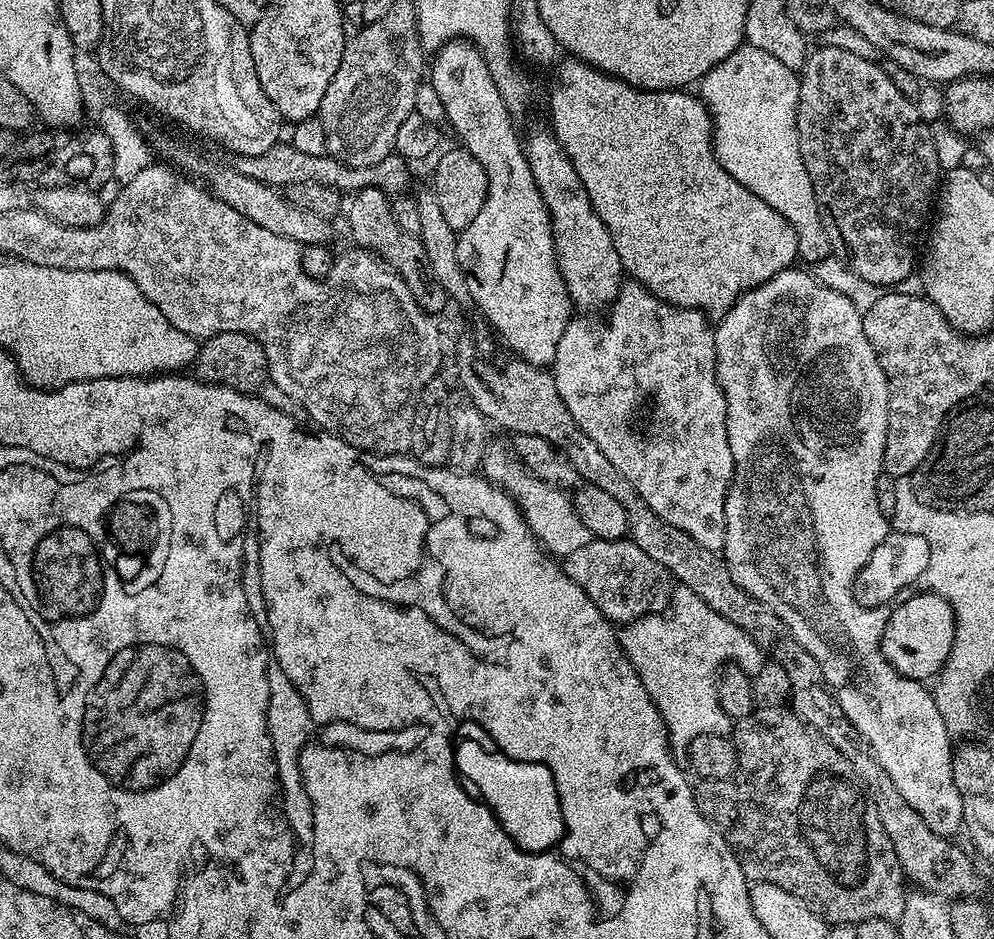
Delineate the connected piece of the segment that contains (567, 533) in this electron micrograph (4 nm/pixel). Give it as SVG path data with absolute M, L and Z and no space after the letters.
M489 451L486 456L487 468L489 472L487 475L495 478L510 499L518 505L520 513L524 515L524 521L530 526L530 530L545 552L553 557L563 558L574 554L574 550L586 546L586 542L594 539L590 530L582 526L582 518L578 518L573 497L565 489L542 482L542 478L530 474L519 462L513 460L512 464L511 458L504 452Z

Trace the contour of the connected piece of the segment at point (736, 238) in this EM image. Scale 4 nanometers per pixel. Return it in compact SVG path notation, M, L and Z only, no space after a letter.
M575 58L565 59L565 64L556 72L556 85L552 88L552 124L550 131L562 150L570 158L574 170L578 170L578 178L582 178L582 186L586 186L586 194L590 194L590 202L602 218L610 238L614 242L614 250L618 250L618 258L622 262L625 273L635 283L646 286L650 294L662 298L668 304L679 308L696 308L709 318L725 316L734 306L734 302L745 292L756 288L762 282L774 278L778 273L786 271L797 263L798 238L794 234L794 226L774 210L774 206L766 206L758 194L750 194L742 182L730 178L726 170L718 162L716 151L712 148L712 115L704 105L699 95L688 90L673 90L671 92L646 92L622 82L616 76L607 76L597 68Z

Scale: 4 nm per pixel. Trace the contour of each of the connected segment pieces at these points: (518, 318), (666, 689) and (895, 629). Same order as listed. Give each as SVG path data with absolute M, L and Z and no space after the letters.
M466 39L451 40L434 52L430 60L430 82L434 90L438 90L447 123L452 123L460 138L459 143L474 154L478 162L482 162L482 170L486 170L488 179L482 210L478 210L470 226L459 229L456 238L458 262L466 274L472 304L480 307L481 314L492 323L491 331L497 337L500 335L516 351L513 353L519 359L539 368L548 368L554 362L554 354L558 354L562 330L566 330L569 320L573 319L574 305L556 261L548 207L534 182L521 137L516 137L516 128L512 125L514 117L508 111L502 94L498 94L498 86L487 69L483 55Z
M683 586L673 587L672 602L663 614L649 614L625 624L619 629L618 635L626 658L630 658L630 662L636 667L637 674L642 678L642 686L646 686L654 706L658 706L662 714L664 725L668 727L669 745L676 754L687 753L690 742L698 738L698 734L705 732L706 728L710 732L721 731L722 726L716 720L704 724L704 716L721 715L719 698L712 700L712 696L708 696L708 664L712 664L712 660L719 660L723 664L731 662L735 667L741 668L748 664L748 656L752 656L752 660L766 660L765 653L737 624L706 606L706 602L702 602L702 598L694 594L694 590Z
M917 592L917 596L912 596L909 600L901 599L896 605L901 604L892 613L887 613L880 649L886 662L890 662L898 674L911 680L928 682L928 679L931 681L939 677L948 661L950 650L954 646L956 619L950 602L933 592Z

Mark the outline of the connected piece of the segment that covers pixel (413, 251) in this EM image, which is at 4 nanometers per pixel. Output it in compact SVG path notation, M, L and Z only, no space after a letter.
M362 188L347 201L346 216L348 212L348 232L353 236L359 247L367 248L376 253L381 260L387 262L406 282L406 290L422 306L422 310L429 314L439 314L450 301L446 290L438 286L438 278L430 270L430 262L426 250L422 246L419 235L407 232L402 225L396 221L392 213L392 204L389 193L380 188Z

